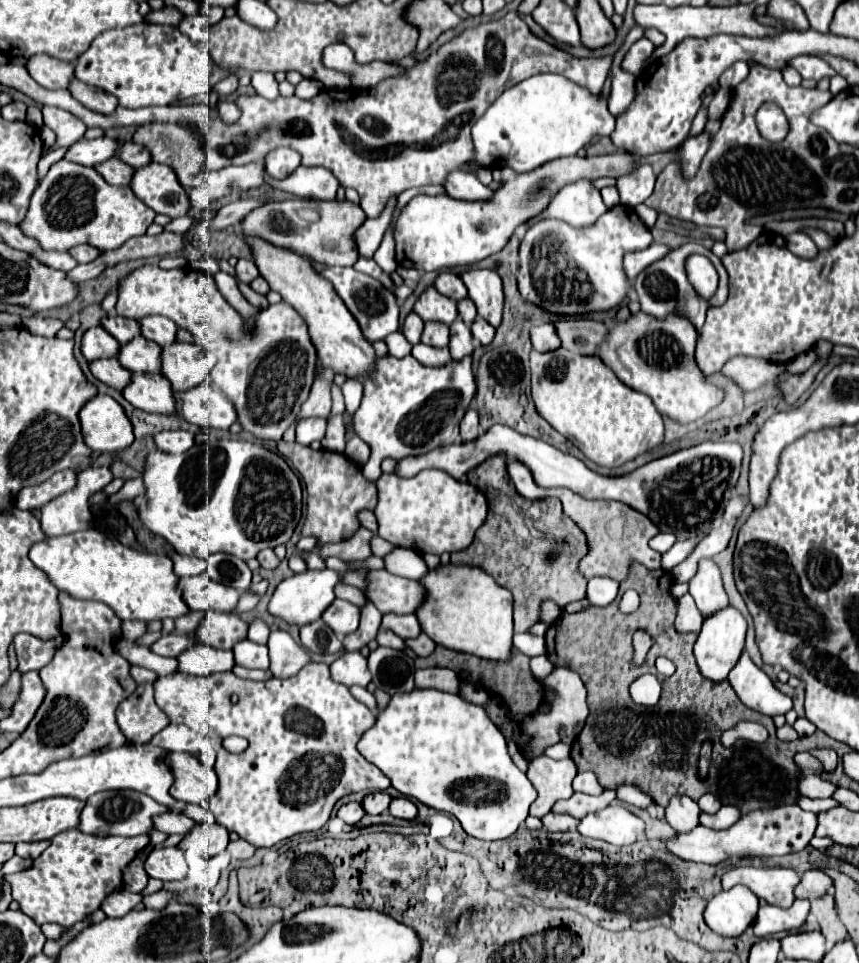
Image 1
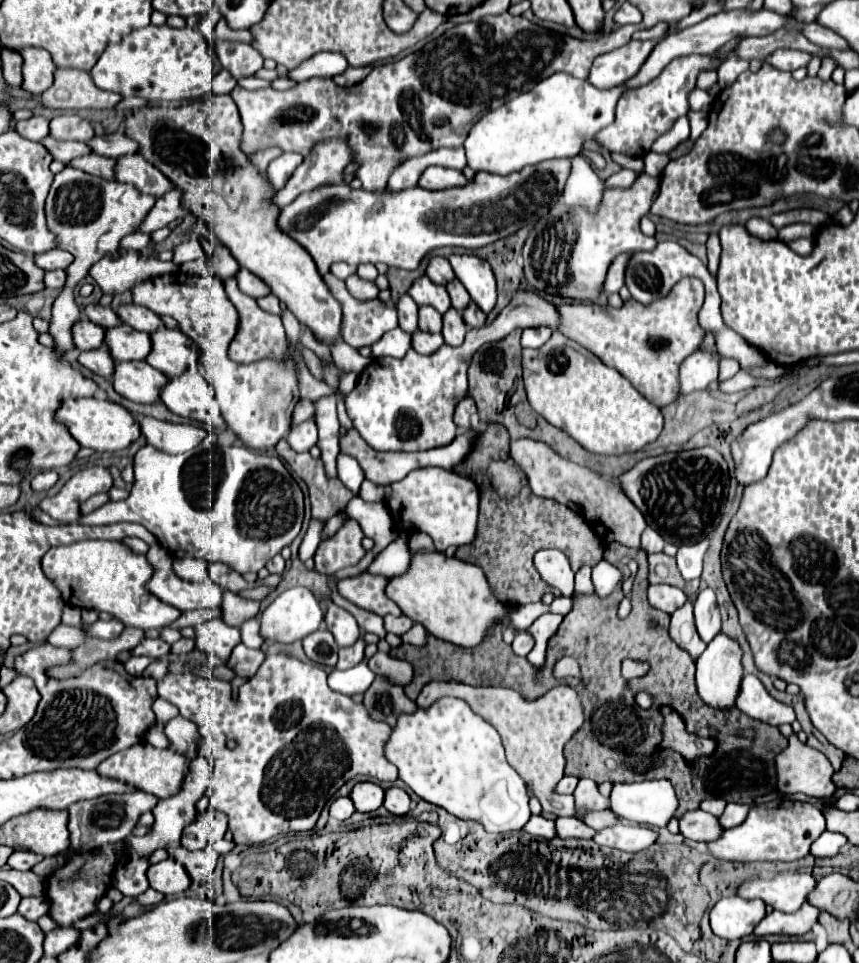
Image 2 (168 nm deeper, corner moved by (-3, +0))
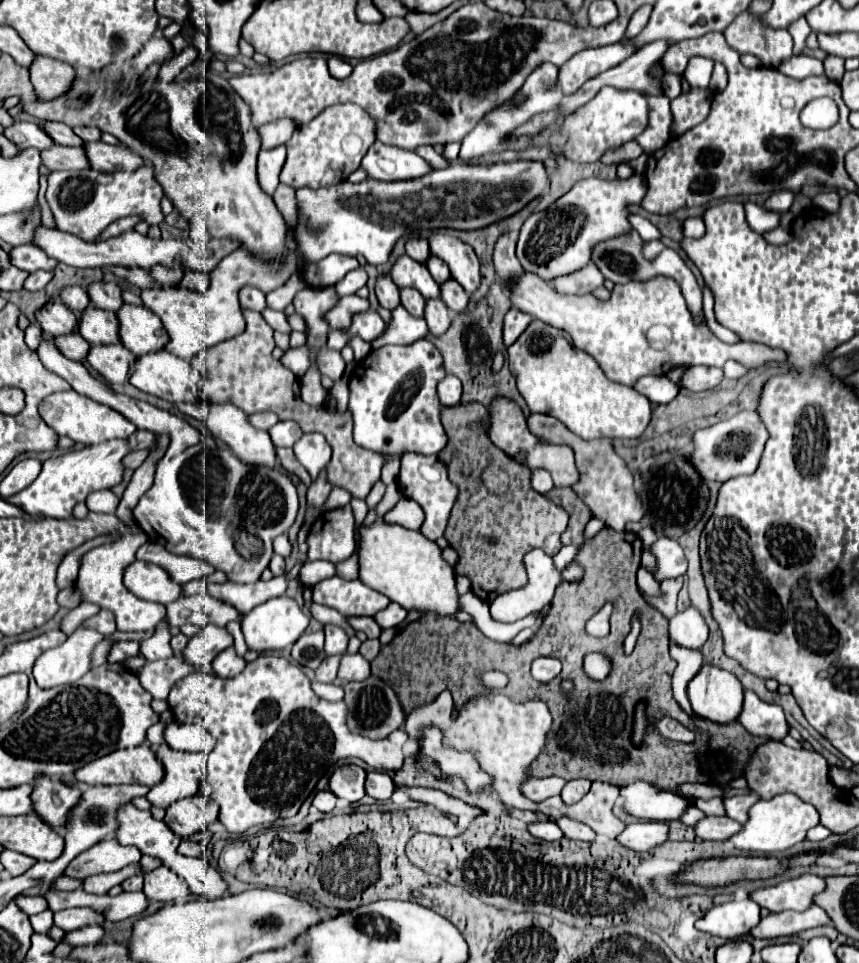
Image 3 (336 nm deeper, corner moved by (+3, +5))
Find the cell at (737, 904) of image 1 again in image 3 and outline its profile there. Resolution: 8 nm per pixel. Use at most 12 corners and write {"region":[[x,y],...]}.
{"region":[[746,900],[714,906],[696,928],[726,940],[760,922],[760,906]]}

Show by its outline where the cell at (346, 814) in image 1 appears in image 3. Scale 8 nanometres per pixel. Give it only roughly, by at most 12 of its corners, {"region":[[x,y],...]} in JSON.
{"region":[[328,790],[316,792],[312,804],[320,812],[336,808],[336,796]]}

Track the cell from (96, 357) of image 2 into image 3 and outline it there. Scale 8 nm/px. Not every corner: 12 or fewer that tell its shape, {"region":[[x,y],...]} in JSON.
{"region":[[78,332],[52,342],[70,360],[84,360],[90,344]]}

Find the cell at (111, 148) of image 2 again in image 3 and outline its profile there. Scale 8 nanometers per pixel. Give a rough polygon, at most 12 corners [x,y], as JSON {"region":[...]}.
{"region":[[44,122],[42,130],[62,146],[82,146],[70,126]]}

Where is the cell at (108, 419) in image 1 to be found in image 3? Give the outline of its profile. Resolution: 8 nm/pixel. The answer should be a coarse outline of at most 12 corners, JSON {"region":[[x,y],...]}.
{"region":[[54,392],[42,420],[78,444],[128,438],[136,426],[82,394]]}

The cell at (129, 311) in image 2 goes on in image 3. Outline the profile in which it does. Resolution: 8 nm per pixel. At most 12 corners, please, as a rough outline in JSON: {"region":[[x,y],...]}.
{"region":[[114,282],[88,286],[90,304],[102,310],[120,308],[122,294]]}

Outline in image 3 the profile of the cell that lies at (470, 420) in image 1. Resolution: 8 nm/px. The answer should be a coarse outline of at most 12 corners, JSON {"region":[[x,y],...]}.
{"region":[[446,374],[438,386],[442,406],[460,404],[462,384]]}

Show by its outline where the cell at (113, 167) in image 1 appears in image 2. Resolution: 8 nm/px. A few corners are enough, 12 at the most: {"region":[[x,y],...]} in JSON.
{"region":[[90,153],[72,161],[76,169],[114,179],[114,159]]}

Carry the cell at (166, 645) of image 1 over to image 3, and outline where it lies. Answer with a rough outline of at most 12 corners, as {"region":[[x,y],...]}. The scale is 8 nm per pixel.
{"region":[[116,642],[108,662],[122,664],[138,656],[138,642]]}

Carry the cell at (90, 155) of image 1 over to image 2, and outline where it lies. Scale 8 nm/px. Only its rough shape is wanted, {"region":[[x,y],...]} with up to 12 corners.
{"region":[[42,141],[50,155],[62,163],[92,153],[86,143]]}

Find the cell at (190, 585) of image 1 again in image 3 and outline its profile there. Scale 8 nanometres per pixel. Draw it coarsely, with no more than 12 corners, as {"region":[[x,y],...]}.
{"region":[[134,560],[124,586],[142,600],[168,604],[180,584],[156,564]]}

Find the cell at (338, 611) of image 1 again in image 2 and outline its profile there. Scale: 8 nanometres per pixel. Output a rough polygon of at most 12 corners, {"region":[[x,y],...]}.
{"region":[[322,597],[326,627],[340,647],[360,637],[356,619],[332,599]]}

